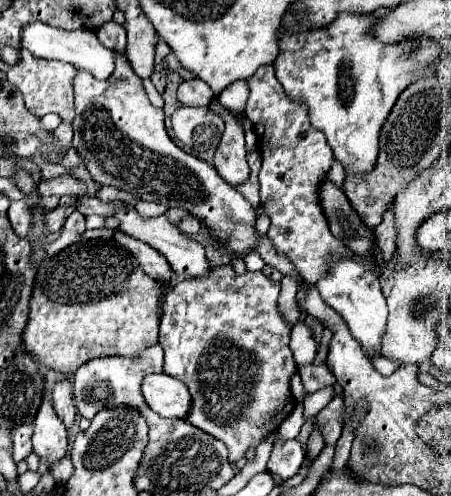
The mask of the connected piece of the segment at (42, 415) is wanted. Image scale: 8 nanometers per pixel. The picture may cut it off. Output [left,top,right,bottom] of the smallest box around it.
[32,390,68,464]

